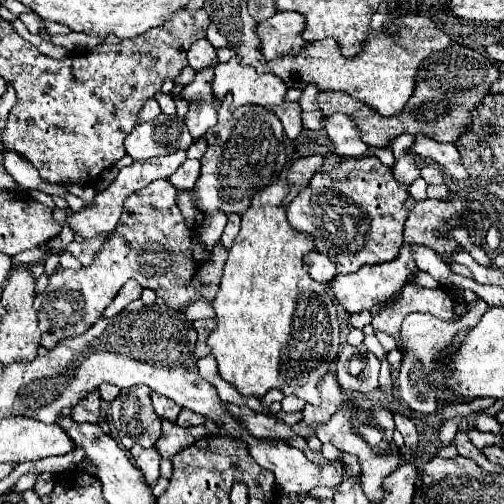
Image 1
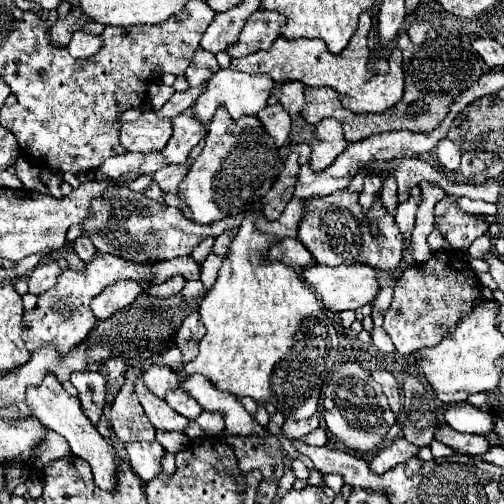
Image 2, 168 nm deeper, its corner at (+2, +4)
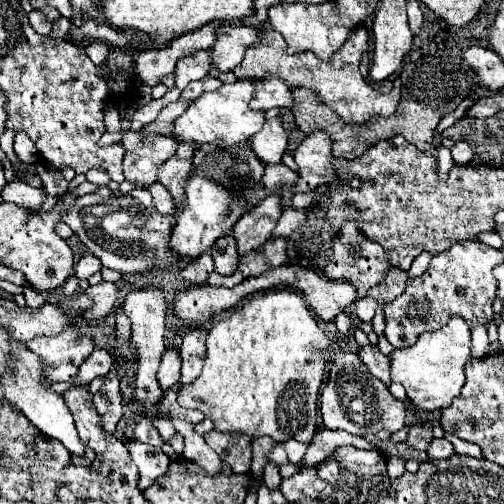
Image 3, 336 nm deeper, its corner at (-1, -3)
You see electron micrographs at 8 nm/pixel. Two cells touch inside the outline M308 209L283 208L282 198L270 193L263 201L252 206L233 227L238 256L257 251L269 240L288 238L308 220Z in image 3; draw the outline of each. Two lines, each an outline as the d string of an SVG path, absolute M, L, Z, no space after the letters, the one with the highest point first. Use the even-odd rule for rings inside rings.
M270 193L235 223L232 234L237 240L239 258L257 251L271 240L282 213L282 198L276 193Z
M287 206L283 208L283 213L272 233L271 240L277 238L288 238L294 231L298 230L302 224L308 220L308 209L293 209Z

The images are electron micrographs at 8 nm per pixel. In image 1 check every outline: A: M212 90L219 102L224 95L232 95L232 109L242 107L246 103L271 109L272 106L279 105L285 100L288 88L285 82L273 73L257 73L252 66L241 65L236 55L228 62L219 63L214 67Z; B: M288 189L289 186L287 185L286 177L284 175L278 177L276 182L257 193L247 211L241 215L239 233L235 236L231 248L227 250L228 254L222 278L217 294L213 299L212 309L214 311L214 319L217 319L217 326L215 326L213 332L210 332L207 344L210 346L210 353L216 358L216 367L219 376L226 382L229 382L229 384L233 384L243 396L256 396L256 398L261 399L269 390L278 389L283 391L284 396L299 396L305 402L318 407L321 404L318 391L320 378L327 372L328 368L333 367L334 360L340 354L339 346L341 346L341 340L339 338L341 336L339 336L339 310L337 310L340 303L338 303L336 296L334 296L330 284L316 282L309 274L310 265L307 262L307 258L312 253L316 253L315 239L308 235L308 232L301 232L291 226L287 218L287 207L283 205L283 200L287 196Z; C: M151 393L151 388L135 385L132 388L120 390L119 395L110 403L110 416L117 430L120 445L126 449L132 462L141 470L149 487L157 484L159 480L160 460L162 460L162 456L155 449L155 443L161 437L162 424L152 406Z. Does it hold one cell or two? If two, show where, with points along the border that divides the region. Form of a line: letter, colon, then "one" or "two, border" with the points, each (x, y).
A: one
B: one
C: two, border (154, 447), (145, 447), (135, 443), (128, 451)

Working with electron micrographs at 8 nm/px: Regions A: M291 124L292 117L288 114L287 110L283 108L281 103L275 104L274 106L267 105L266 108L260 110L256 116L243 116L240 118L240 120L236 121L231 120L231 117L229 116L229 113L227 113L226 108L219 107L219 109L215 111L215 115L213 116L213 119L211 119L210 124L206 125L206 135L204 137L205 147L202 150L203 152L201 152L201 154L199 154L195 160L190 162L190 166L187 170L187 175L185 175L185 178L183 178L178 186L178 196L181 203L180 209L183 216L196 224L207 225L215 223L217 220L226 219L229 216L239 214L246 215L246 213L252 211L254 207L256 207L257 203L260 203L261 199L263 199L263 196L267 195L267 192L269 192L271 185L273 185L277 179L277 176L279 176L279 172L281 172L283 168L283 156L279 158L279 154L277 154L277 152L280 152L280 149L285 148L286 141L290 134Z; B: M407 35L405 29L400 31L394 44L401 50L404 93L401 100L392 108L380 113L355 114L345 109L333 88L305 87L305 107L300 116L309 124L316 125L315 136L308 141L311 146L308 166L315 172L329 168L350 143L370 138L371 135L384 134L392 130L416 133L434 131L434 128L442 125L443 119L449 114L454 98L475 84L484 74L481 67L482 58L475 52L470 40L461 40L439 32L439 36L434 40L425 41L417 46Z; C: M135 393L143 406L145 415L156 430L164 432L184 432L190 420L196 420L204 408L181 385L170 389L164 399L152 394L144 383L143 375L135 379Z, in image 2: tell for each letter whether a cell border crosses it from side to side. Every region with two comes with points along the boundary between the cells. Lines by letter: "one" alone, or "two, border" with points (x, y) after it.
A: two, border (256, 114), (256, 118), (264, 131), (280, 148)
B: two, border (315, 124), (324, 117), (334, 118), (340, 124), (343, 136), (350, 142)
C: two, border (163, 399), (176, 411), (189, 421)

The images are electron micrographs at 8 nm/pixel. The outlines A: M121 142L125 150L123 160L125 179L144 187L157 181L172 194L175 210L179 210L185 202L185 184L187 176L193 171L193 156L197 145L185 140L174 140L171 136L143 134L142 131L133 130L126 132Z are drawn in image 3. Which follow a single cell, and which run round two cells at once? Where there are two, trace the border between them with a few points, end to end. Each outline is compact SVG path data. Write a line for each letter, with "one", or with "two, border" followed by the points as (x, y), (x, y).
A: two, border (177, 140), (174, 154), (157, 167), (156, 180)

